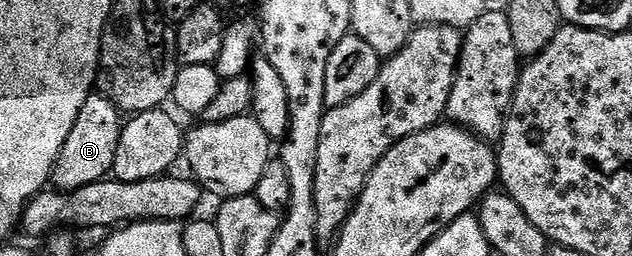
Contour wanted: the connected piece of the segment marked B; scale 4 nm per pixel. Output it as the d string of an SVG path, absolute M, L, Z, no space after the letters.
M95 91L80 107L80 115L76 115L76 123L64 139L64 147L60 147L60 155L54 164L52 174L53 188L67 193L80 187L88 187L88 183L107 180L108 174L114 168L116 143L120 143L123 114L101 92Z

